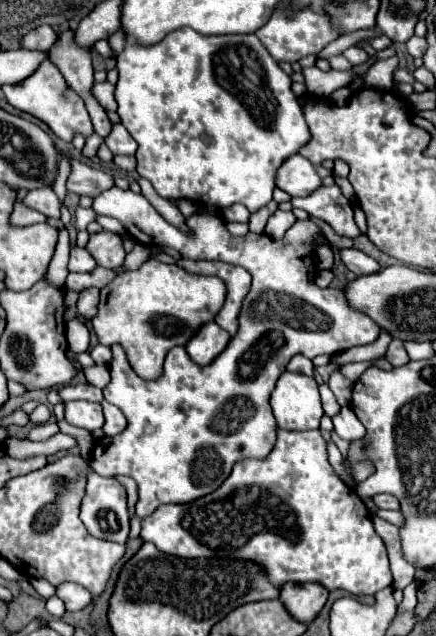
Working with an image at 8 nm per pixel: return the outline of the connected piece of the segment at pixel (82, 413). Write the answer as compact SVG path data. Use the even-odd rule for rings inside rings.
M69 401L65 403L65 419L81 429L87 431L95 431L101 429L105 419L103 419L103 411L99 403L91 403L91 401Z

